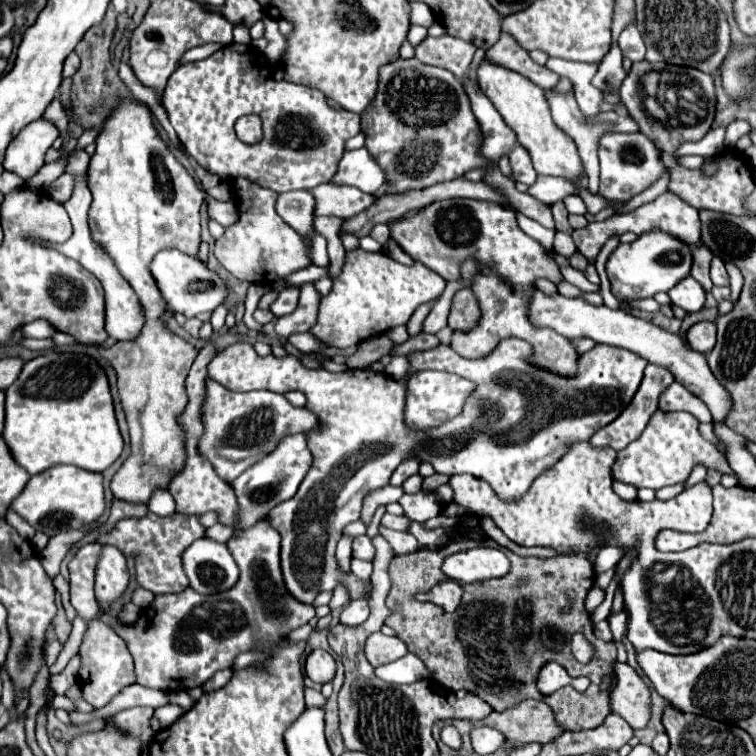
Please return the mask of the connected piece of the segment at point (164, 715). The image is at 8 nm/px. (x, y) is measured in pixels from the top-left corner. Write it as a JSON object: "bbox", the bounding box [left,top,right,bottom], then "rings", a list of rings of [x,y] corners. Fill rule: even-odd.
{"bbox":[155,704,183,728],"rings":[[[167,704],[167,706],[161,706],[155,710],[155,716],[161,720],[161,728],[171,726],[181,714],[183,714],[183,710],[179,706],[173,706],[173,704]]]}

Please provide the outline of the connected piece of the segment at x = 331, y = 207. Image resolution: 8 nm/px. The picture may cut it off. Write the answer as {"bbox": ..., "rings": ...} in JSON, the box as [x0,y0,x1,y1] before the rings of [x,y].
{"bbox":[311,182,377,218],"rings":[[[329,182],[313,188],[311,192],[317,200],[315,216],[333,214],[339,218],[351,218],[377,202],[373,194],[363,194],[361,190],[355,190],[351,186],[335,186]]]}

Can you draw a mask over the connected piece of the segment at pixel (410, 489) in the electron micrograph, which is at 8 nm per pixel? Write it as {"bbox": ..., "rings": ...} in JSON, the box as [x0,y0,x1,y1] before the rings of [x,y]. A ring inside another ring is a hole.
{"bbox":[403,474,424,494],"rings":[[[419,474],[410,476],[403,484],[403,489],[407,494],[415,494],[422,490],[424,478],[421,478]]]}

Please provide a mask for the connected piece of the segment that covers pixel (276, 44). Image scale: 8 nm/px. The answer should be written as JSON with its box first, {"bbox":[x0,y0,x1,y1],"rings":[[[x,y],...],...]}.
{"bbox":[263,16,285,64],"rings":[[[263,16],[263,24],[265,24],[265,38],[269,40],[269,46],[263,50],[265,58],[273,64],[277,64],[285,52],[285,36],[277,30],[277,20],[269,18],[269,16]]]}

